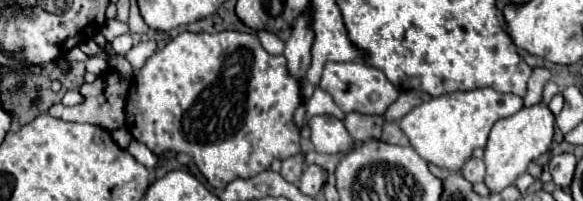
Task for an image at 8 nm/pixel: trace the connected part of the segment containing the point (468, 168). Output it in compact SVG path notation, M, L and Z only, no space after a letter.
M470 159L466 161L466 165L462 167L462 177L470 183L478 183L484 179L484 161L482 159Z

